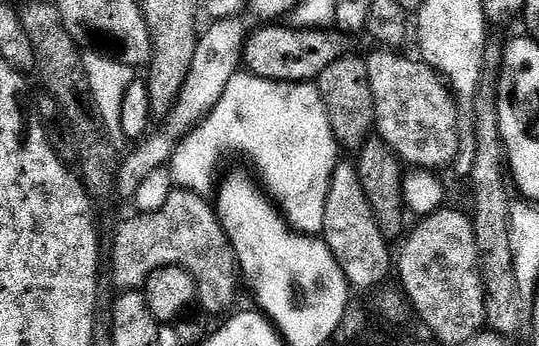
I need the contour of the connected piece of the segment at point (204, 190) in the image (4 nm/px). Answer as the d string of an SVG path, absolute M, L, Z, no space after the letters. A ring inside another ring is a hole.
M238 72L231 80L227 80L227 88L223 88L219 104L215 104L213 111L181 139L167 170L173 173L174 187L209 196L209 193L214 193L215 183L218 181L217 165L220 164L221 157L224 154L238 154L239 157L253 162L262 184L265 185L264 193L275 203L284 221L296 233L317 236L323 231L330 176L339 161L337 142L338 135L333 133L321 93L313 82L276 82L248 72Z

